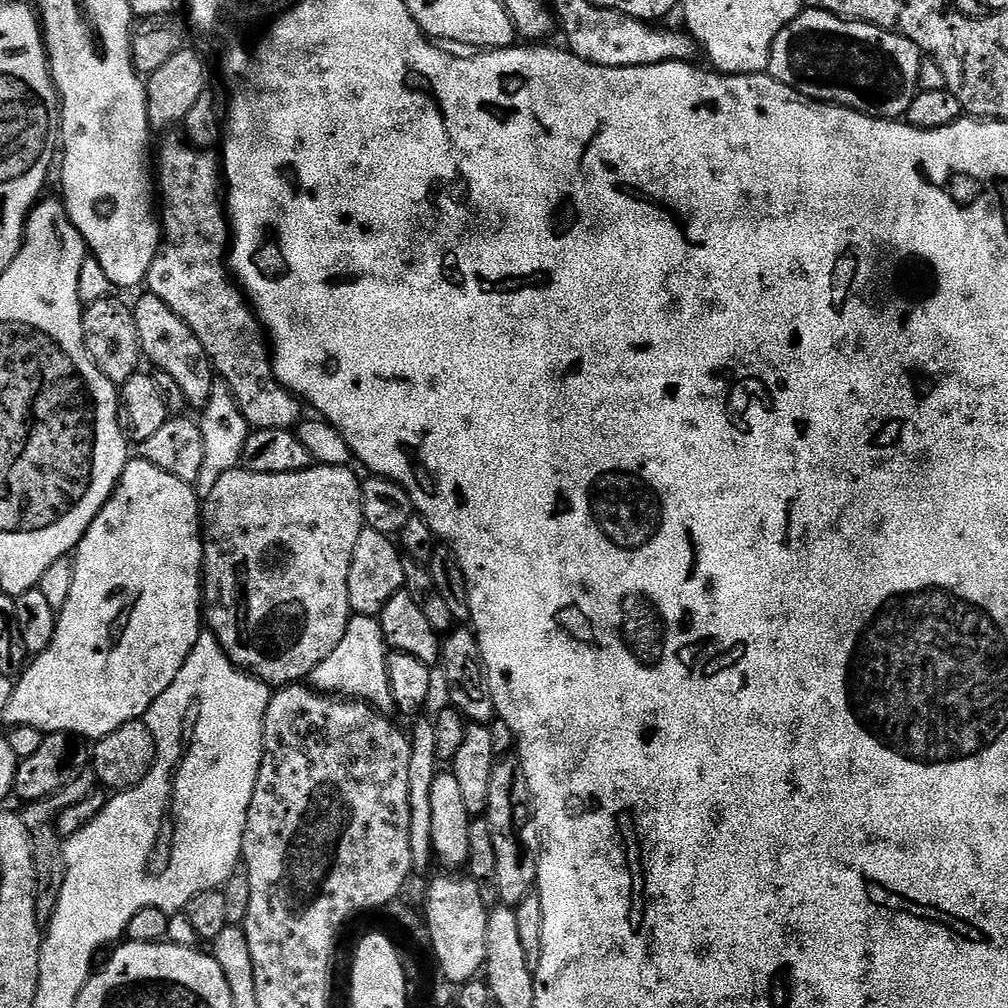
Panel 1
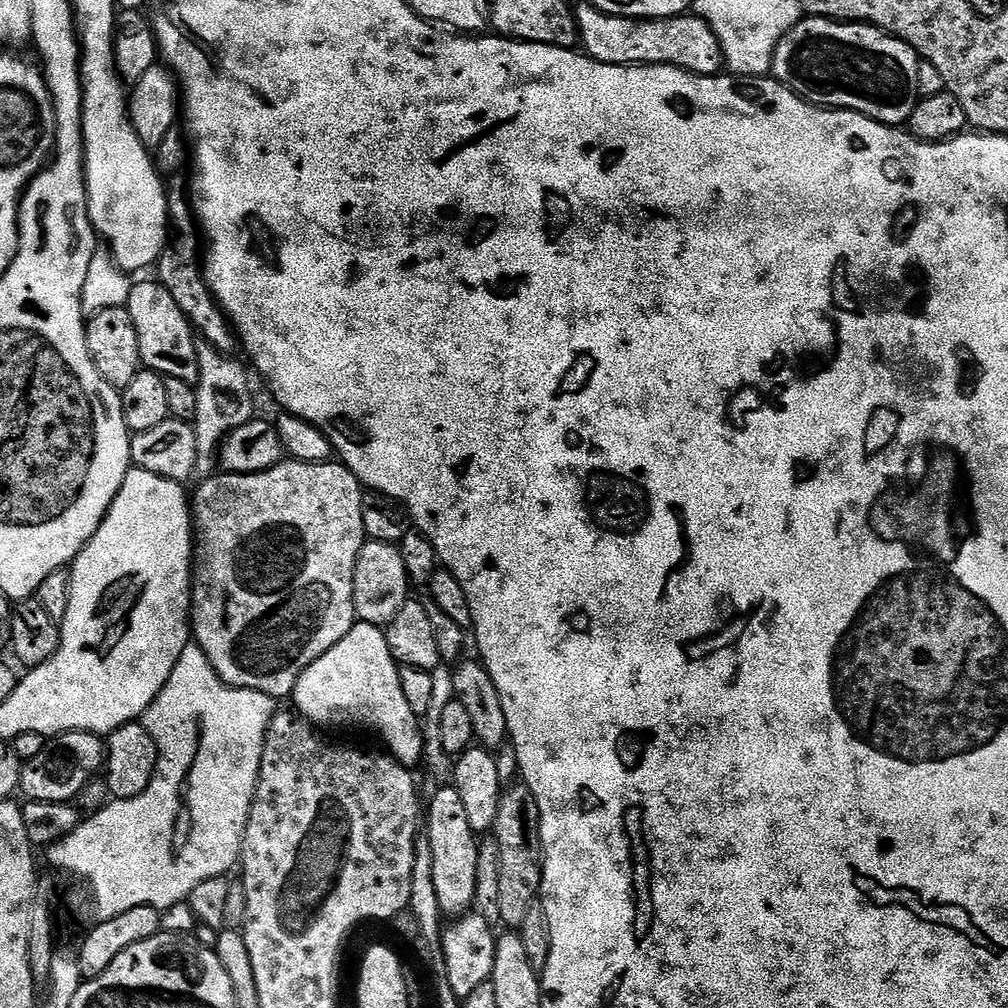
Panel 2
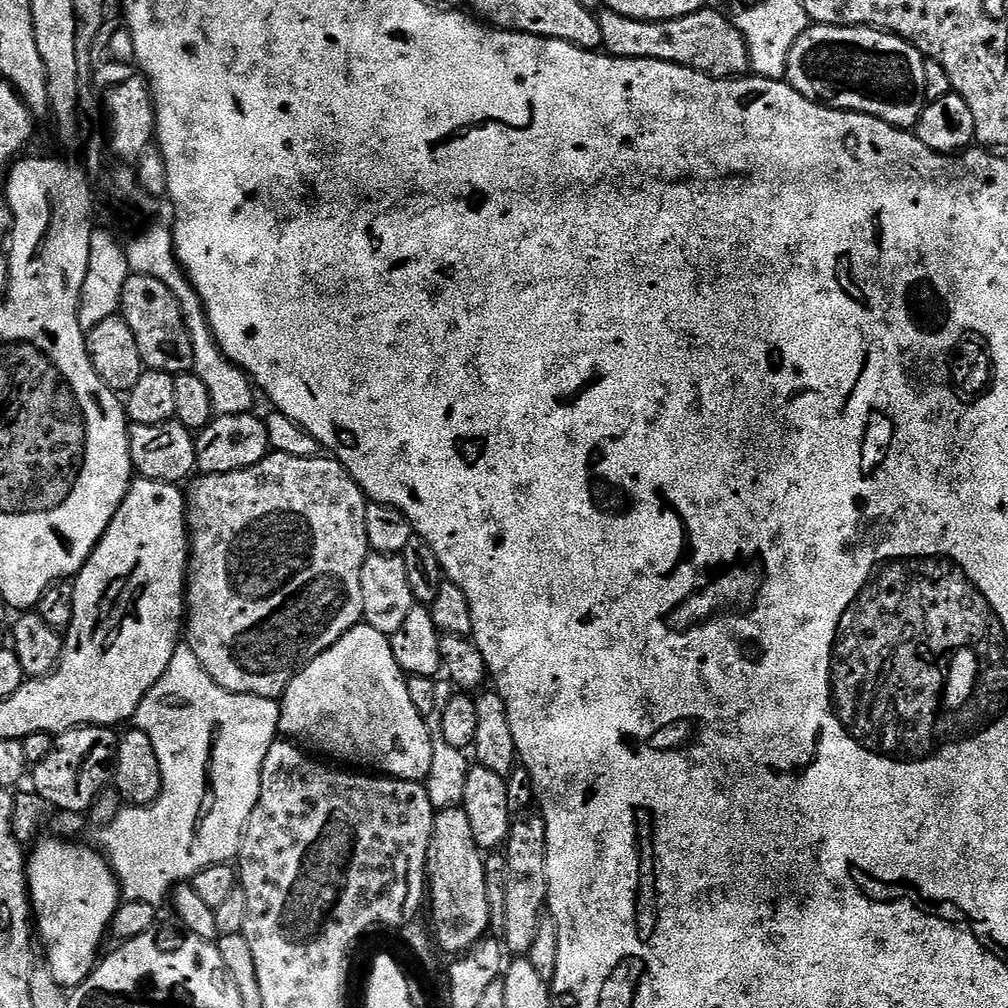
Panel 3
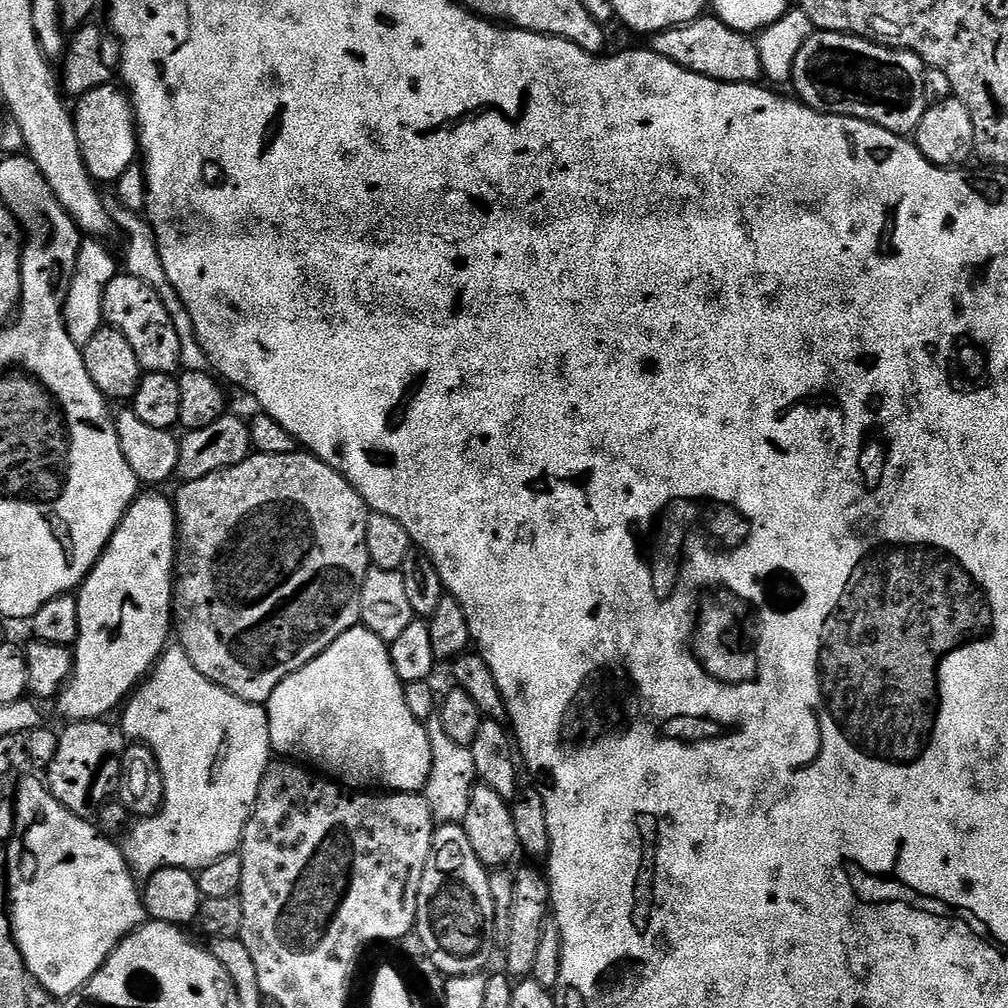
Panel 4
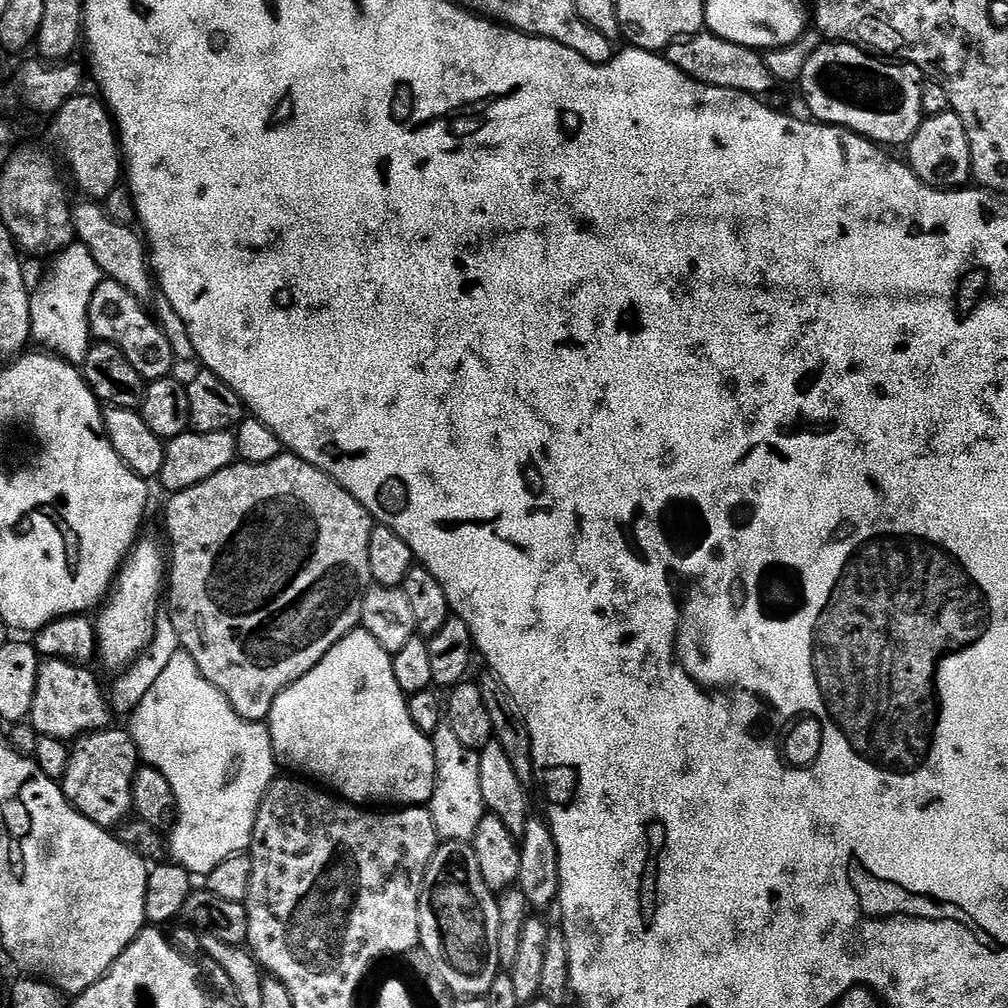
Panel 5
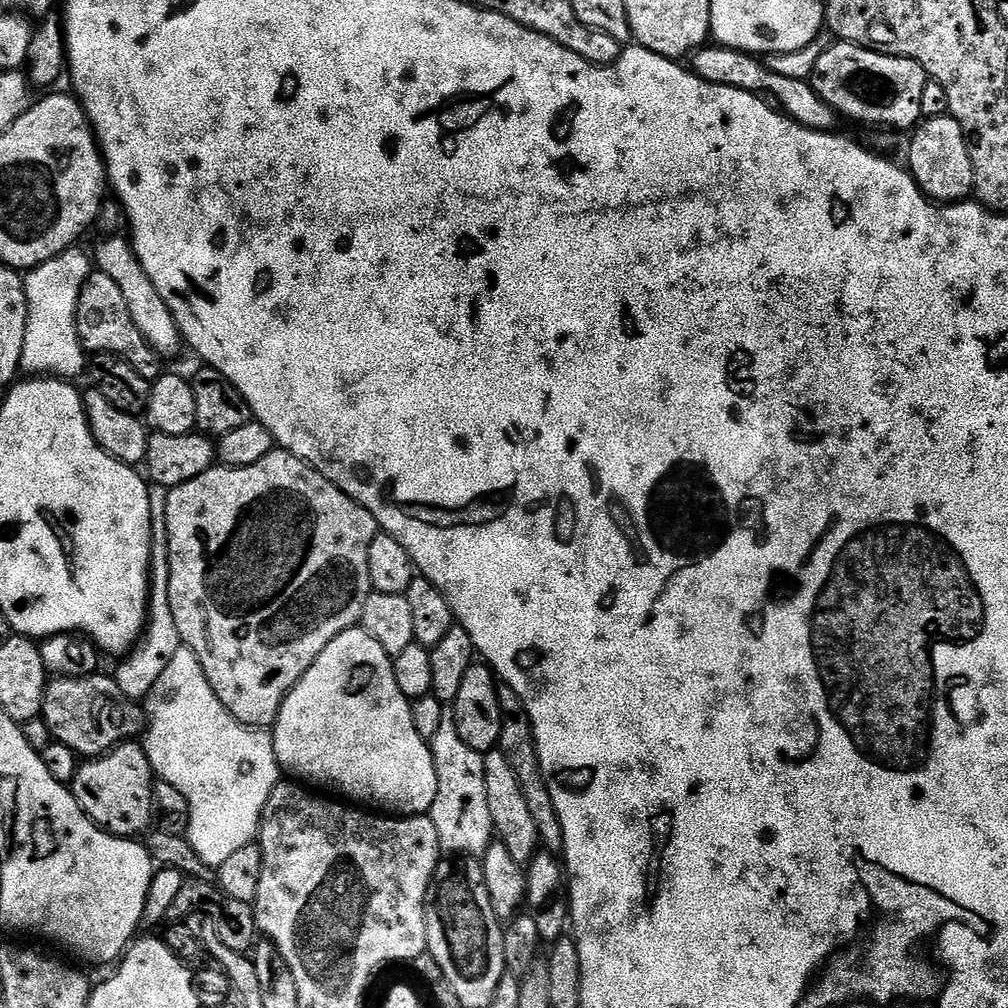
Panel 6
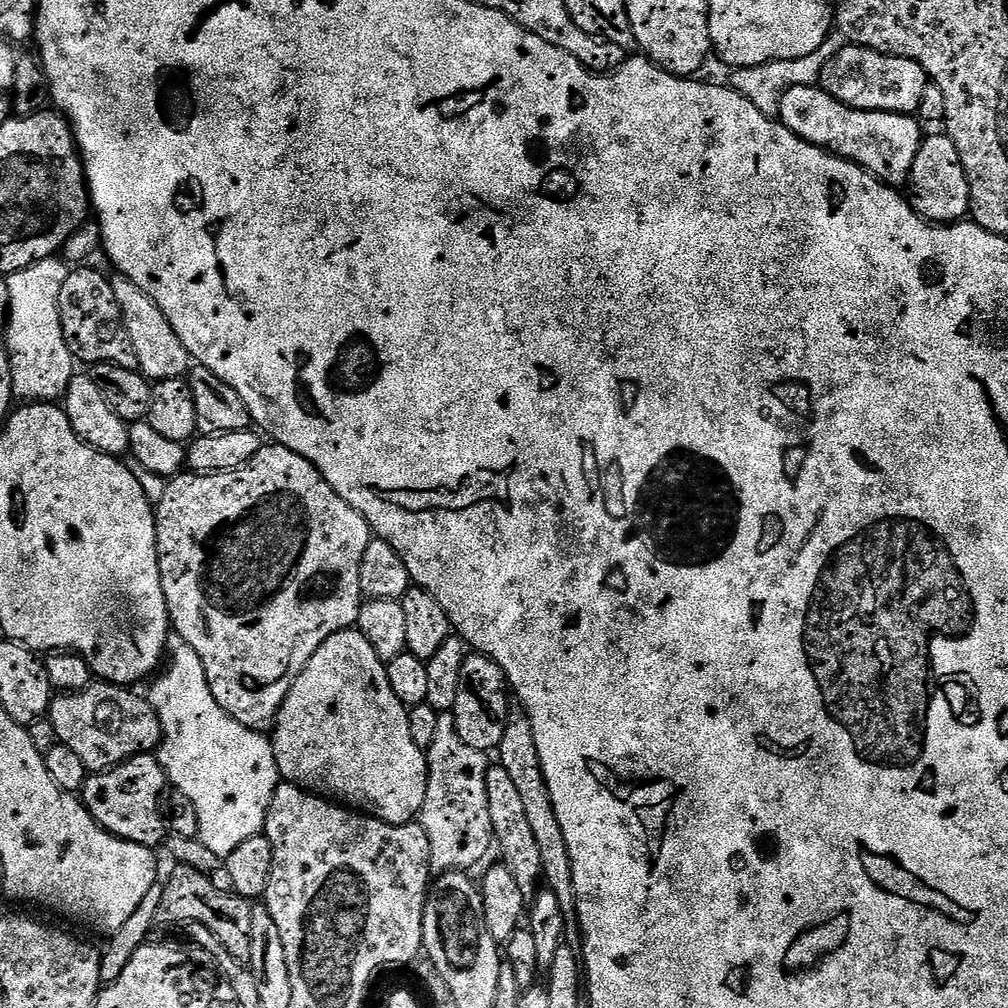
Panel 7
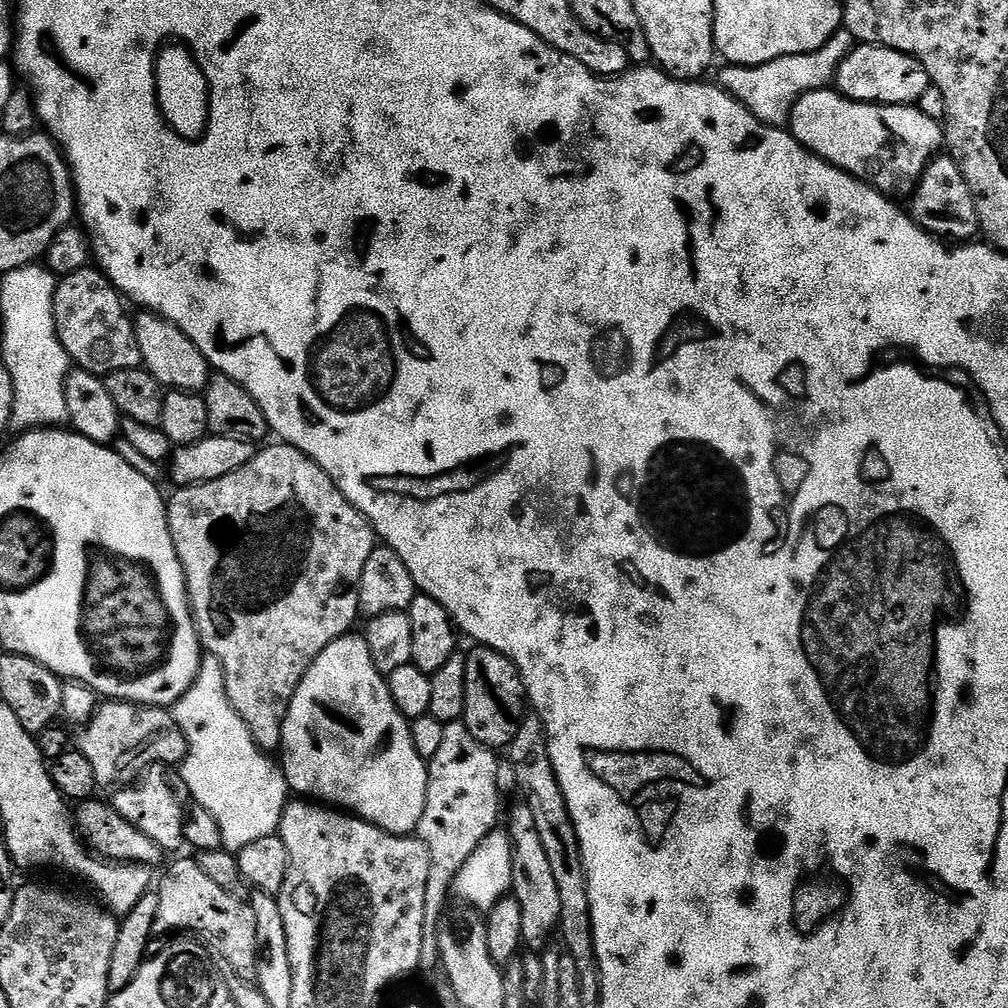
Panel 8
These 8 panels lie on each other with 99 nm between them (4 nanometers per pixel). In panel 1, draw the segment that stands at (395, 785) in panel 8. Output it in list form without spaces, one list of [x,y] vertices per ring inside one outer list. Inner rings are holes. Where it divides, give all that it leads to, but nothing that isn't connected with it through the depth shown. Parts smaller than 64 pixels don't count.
[[[353,615],[348,621],[342,642],[338,642],[330,655],[313,670],[311,687],[317,692],[335,694],[340,698],[363,700],[385,714],[391,713],[394,705],[388,678],[388,654],[379,619],[375,616]]]

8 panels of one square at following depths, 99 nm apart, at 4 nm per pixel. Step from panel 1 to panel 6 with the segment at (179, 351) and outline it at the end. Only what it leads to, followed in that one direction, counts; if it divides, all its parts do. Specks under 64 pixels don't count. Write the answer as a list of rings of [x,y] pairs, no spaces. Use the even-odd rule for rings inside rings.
[[[93,271],[82,286],[78,298],[76,325],[78,338],[82,342],[85,353],[117,356],[130,366],[134,366],[134,370],[138,370],[138,374],[142,374],[142,378],[150,382],[157,380],[165,371],[165,361],[152,349],[150,342],[142,338],[142,330],[134,326],[134,320],[127,310],[121,290],[114,279],[108,277],[106,273]]]

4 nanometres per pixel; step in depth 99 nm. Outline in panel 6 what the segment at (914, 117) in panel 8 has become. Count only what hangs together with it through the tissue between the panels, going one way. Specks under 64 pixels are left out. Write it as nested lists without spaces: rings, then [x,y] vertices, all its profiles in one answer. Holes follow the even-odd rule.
[[[705,46],[691,57],[690,68],[697,76],[701,76],[711,84],[741,88],[757,94],[769,92],[773,96],[771,99],[796,123],[813,128],[815,132],[832,130],[837,127],[835,125],[836,120],[838,121],[837,113],[833,112],[832,107],[825,100],[821,100],[808,80],[795,80],[794,78],[786,78],[782,74],[774,74],[766,66],[763,59],[750,56],[747,52],[736,52],[732,48],[719,46]]]

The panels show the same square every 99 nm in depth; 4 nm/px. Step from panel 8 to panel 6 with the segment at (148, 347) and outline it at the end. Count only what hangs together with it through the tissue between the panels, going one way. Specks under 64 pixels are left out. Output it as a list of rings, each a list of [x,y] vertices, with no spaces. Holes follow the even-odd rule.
[[[122,236],[107,237],[99,242],[96,252],[93,251],[92,254],[95,267],[117,283],[126,301],[127,310],[134,320],[134,326],[142,330],[142,338],[146,338],[146,342],[150,342],[152,349],[162,358],[178,355],[180,348],[182,349],[182,337],[174,314],[170,314],[170,306],[162,302],[162,294],[154,290],[154,282],[150,282],[146,270],[142,270],[142,262],[138,262],[131,243]]]

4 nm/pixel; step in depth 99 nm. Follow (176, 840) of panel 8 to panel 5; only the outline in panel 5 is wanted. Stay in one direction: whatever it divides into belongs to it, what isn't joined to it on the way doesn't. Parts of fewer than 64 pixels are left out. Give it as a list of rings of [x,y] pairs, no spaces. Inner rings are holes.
[[[116,727],[99,728],[79,737],[71,745],[70,762],[62,781],[66,799],[98,827],[109,830],[115,829],[115,824],[123,825],[133,811],[132,783],[142,760],[131,731]]]

